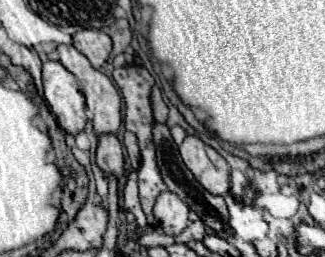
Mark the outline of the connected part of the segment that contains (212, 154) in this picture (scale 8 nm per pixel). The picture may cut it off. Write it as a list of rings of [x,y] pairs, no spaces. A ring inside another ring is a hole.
[[[186,136],[180,144],[180,156],[202,188],[214,196],[224,196],[230,188],[226,160],[198,136]]]

